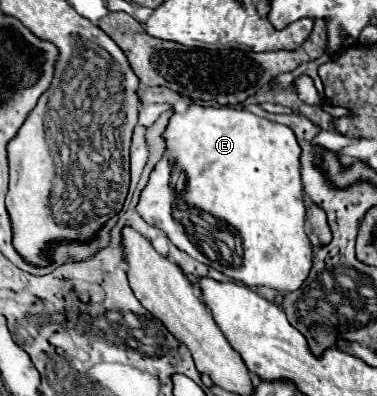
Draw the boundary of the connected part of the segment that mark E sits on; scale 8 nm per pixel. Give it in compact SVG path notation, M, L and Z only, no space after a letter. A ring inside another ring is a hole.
M192 103L190 109L186 113L178 113L174 111L164 133L162 133L162 139L166 143L166 149L164 149L164 155L160 157L160 161L156 163L156 167L152 169L150 173L150 181L148 185L142 189L140 193L140 201L136 205L136 211L142 215L142 219L152 225L152 227L158 227L166 233L166 237L182 251L186 251L190 257L194 257L196 261L208 265L208 267L214 267L216 271L224 273L226 277L230 279L236 279L238 283L244 283L248 287L254 287L254 285L266 285L266 287L272 287L276 291L282 291L282 293L292 293L292 291L298 291L304 281L308 279L310 275L310 269L312 269L312 245L304 233L304 221L306 221L306 207L302 203L302 179L300 179L300 145L296 141L296 135L292 133L290 127L286 125L280 125L280 123L272 123L268 119L262 119L262 117L256 117L254 113L246 111L246 109L238 109L238 107L228 107L228 105L202 105L202 103ZM174 163L180 163L180 167L184 169L186 173L186 187L182 193L174 193L168 185L170 181L170 169ZM222 225L226 227L232 227L234 233L238 235L240 239L240 245L242 245L242 251L234 251L234 245L230 247L222 235Z

